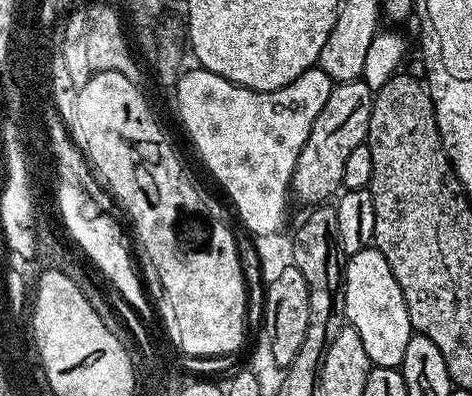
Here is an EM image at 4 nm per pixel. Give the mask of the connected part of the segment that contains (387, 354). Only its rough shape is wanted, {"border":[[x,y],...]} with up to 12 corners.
{"border":[[347,257],[344,315],[377,368],[414,334],[390,262]]}

